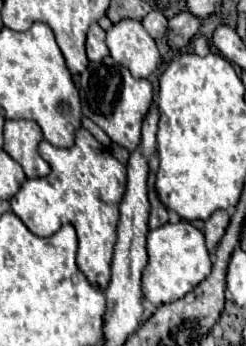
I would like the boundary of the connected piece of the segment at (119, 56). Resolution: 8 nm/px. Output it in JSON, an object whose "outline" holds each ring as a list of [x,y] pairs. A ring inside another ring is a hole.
{"outline":[[[119,20],[107,30],[105,42],[111,58],[127,66],[135,78],[147,78],[155,72],[159,64],[159,50],[139,20]]]}

